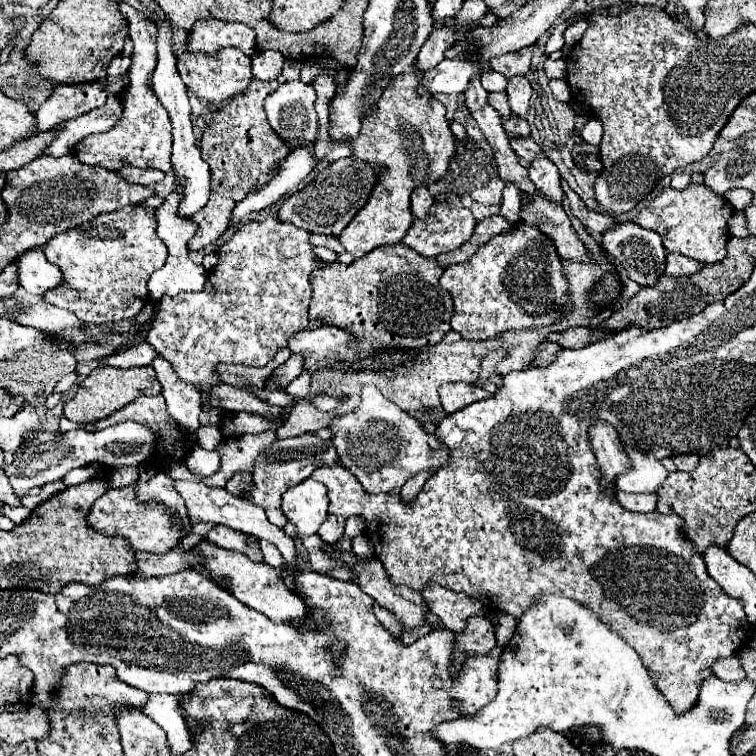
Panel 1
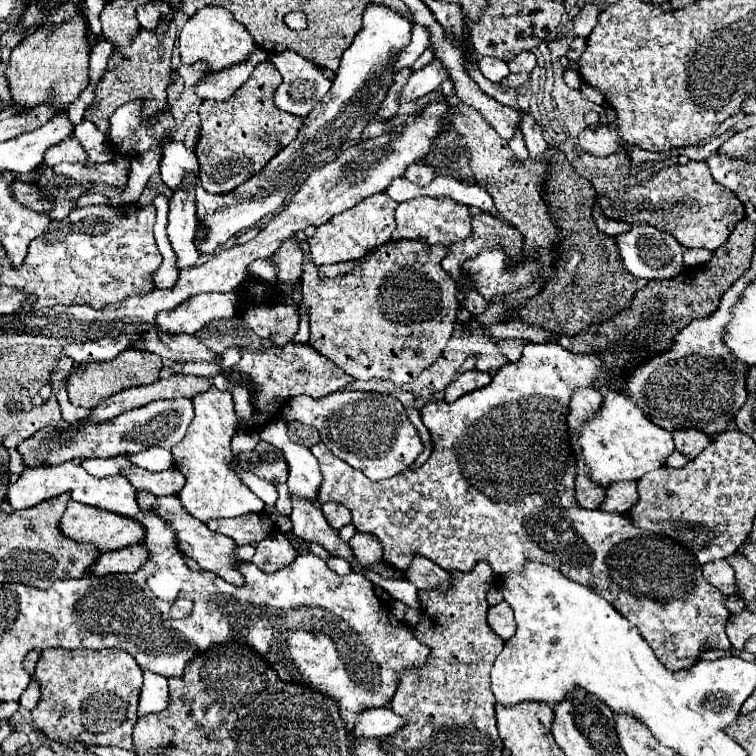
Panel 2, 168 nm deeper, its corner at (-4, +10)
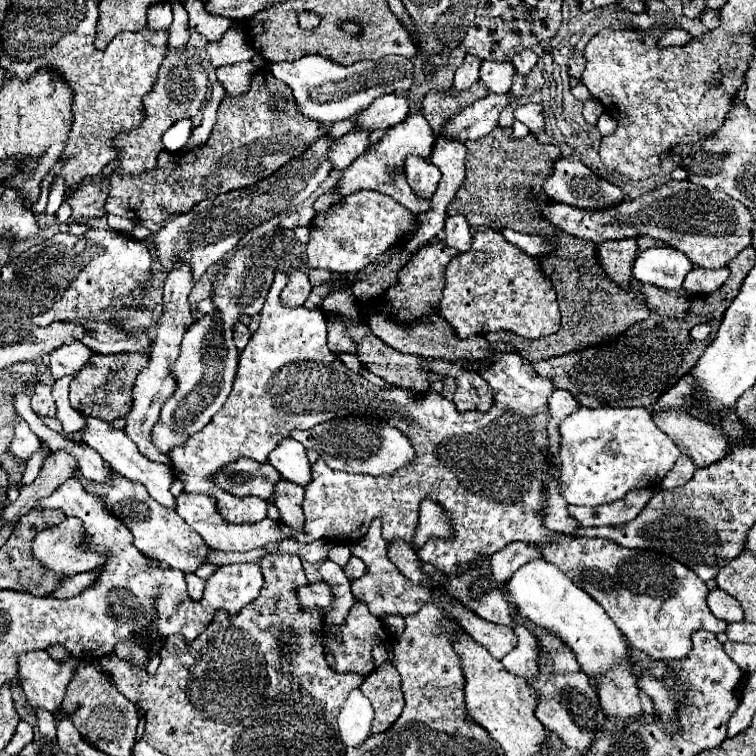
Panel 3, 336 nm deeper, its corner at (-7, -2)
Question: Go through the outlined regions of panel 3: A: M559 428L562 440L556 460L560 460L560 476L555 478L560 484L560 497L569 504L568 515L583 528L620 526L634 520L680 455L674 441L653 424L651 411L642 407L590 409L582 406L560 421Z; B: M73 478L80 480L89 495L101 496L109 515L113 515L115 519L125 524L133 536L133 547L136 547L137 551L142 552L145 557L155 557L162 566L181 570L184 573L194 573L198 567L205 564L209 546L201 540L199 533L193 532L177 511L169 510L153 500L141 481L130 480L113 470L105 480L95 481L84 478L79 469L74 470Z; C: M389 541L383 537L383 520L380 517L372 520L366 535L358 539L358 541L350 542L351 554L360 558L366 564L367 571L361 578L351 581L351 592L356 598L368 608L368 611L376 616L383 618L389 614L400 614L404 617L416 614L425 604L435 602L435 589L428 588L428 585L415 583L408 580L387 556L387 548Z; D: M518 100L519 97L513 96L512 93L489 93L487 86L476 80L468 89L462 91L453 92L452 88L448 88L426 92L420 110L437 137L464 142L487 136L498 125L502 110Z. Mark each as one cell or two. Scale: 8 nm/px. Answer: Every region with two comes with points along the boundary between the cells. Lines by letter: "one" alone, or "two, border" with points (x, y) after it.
A: two, border (653, 490), (651, 488), (635, 488), (616, 501), (595, 506), (569, 505)
B: one
C: one
D: two, border (488, 92), (484, 97), (476, 99), (454, 115), (444, 125), (445, 127), (436, 134)

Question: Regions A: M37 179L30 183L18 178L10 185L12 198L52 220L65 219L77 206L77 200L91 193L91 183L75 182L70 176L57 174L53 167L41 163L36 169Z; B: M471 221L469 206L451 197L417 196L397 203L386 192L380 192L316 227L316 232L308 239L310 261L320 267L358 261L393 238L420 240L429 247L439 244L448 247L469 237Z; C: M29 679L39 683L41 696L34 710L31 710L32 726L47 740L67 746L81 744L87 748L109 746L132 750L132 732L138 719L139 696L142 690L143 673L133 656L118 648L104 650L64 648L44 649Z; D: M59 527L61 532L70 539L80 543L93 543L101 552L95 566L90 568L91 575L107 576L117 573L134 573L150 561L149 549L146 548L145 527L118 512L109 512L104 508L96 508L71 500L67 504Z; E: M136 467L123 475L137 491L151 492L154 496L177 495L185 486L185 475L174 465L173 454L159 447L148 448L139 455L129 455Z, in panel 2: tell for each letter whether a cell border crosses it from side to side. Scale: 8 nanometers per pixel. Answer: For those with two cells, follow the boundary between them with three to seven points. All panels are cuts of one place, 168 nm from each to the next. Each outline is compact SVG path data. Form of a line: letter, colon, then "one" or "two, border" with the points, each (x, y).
A: two, border (30, 182), (40, 191), (41, 196), (51, 203), (51, 208), (45, 213)
B: two, border (399, 203), (394, 211), (395, 228), (393, 237)
C: one
D: two, border (143, 543), (136, 543), (101, 553)
E: two, border (174, 465), (162, 471), (150, 471), (140, 466), (136, 467)

